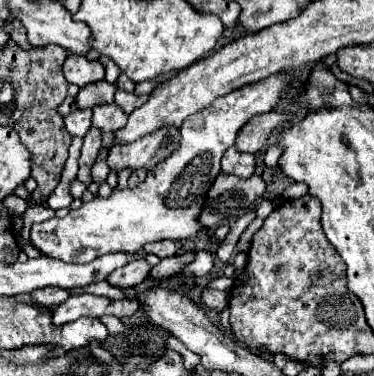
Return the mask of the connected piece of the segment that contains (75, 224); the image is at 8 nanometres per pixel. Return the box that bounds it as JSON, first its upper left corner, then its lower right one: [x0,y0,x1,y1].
[31,74,295,264]

